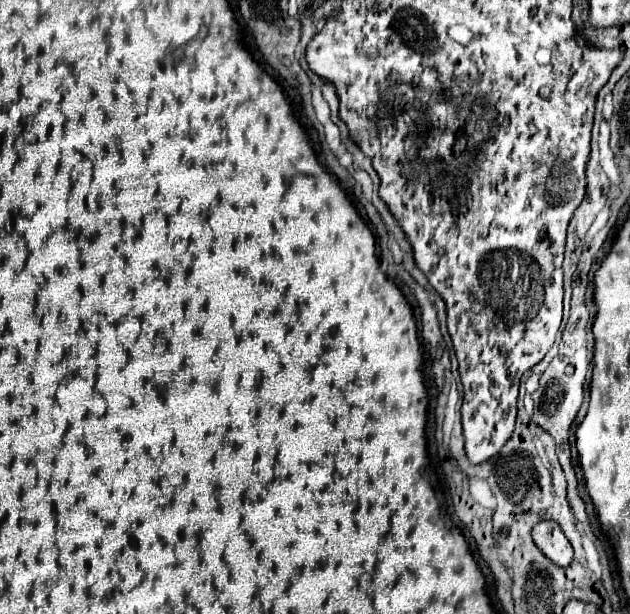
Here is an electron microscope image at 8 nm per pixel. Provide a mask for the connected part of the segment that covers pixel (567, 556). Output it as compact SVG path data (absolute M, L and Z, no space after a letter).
M542 520L540 524L534 526L532 538L536 546L544 552L544 556L548 556L556 566L562 566L562 568L570 566L574 550L568 538L562 534L562 528L556 522Z

